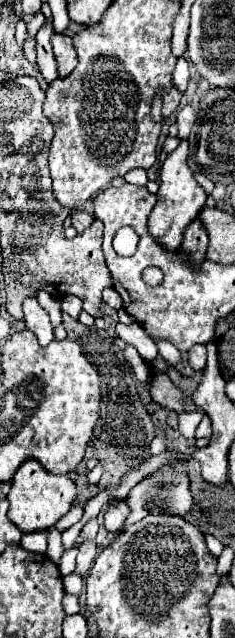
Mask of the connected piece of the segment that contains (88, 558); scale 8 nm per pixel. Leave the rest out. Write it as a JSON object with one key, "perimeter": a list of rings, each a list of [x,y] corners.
{"perimeter":[[[94,540],[84,542],[76,558],[76,573],[80,573],[82,577],[88,575],[90,567],[94,563],[97,556],[97,545]]]}

